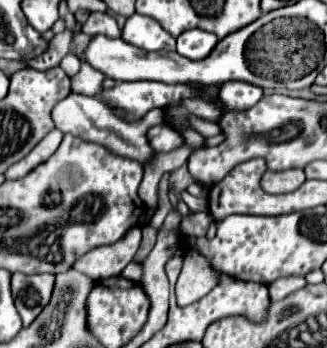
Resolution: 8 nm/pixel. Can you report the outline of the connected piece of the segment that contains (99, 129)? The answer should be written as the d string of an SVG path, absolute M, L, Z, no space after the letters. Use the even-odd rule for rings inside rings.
M70 93L66 99L62 99L60 103L54 105L52 121L54 121L56 129L60 129L62 133L72 133L72 135L76 135L80 139L100 143L100 145L104 145L106 149L110 149L110 151L114 151L118 155L124 155L124 157L136 159L140 163L146 163L154 153L148 147L146 129L156 125L156 123L164 123L164 111L162 109L152 109L140 121L126 123L120 117L116 117L112 113L112 109L100 97L96 97L96 95L88 97L88 95L80 95L80 93Z

